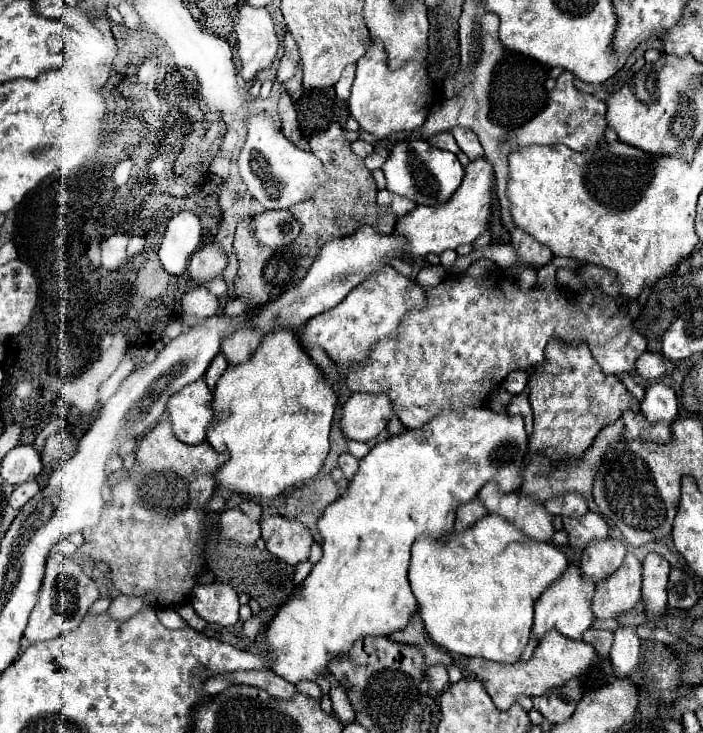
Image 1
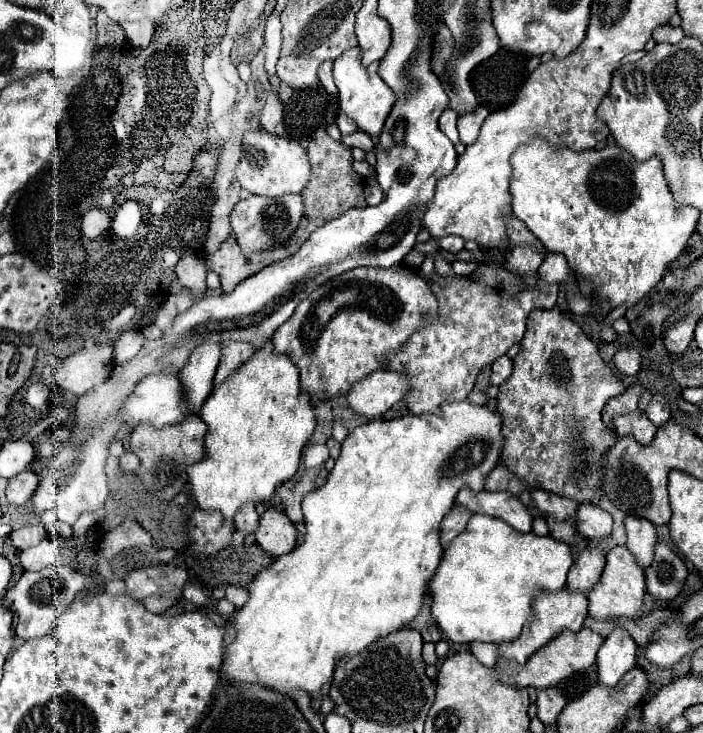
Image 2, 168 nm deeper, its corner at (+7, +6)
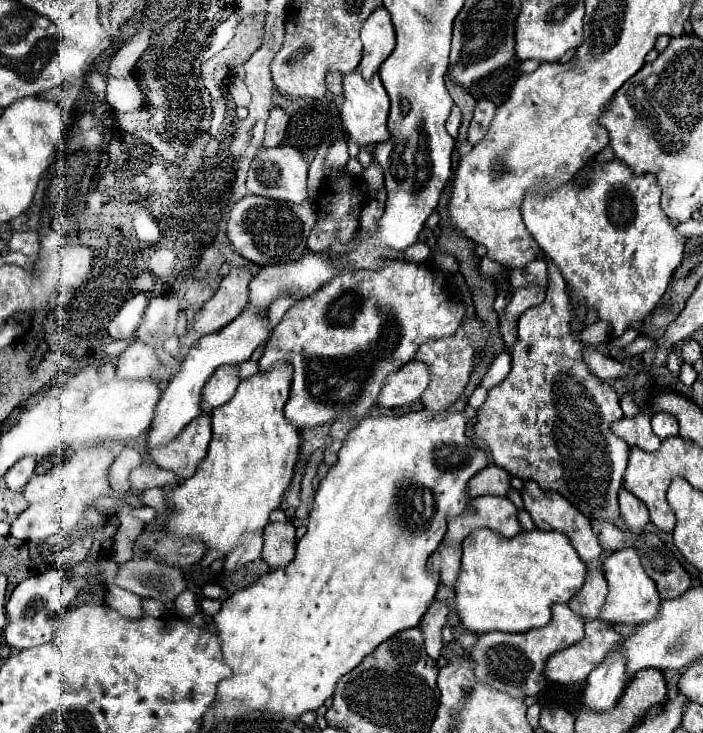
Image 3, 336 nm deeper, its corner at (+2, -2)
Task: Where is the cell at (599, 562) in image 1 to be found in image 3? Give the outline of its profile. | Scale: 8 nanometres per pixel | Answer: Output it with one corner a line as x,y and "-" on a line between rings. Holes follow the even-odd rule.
590,568
582,590
572,596
568,606
580,618
594,620
598,618
598,612
604,606
604,600
606,600
606,578
600,568

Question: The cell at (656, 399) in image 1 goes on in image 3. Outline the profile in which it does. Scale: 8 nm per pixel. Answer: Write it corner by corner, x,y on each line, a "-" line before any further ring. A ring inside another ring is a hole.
656,412
652,416
652,428
658,434
658,438
668,438
668,436
676,436
678,434
678,422
668,412

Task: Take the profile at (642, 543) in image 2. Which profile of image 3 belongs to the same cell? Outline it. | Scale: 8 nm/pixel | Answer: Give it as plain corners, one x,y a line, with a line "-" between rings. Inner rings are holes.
622,486
620,492
618,492
618,500
620,500
620,512
622,512
622,518
624,518
626,526
628,526
634,534
642,534
642,532
644,532
644,526
646,526
648,520
650,520
644,502
638,500
638,498
636,498
632,492
628,492
624,486

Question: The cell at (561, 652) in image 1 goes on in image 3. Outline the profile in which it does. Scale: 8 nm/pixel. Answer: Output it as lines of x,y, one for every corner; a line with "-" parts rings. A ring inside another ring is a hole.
588,620
586,622
586,634
580,642
556,652
554,656
550,656
548,664
546,664
546,678
558,684
576,684
576,682
584,682
586,676
608,656
612,654
622,642
622,636
614,630
614,624
610,622
602,622
602,620

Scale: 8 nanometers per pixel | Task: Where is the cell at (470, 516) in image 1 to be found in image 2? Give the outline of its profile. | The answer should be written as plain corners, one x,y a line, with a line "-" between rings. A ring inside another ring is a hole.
455,504
451,510
449,510
449,514
443,518
443,522
441,522
441,544
443,544
443,548
459,534
459,532
463,532
465,530
465,526
467,526
467,520
471,518
471,510
467,510
465,506
459,506
459,504

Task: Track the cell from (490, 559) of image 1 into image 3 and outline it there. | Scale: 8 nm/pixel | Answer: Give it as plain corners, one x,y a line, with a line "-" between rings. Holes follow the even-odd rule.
478,528
462,542
462,570
456,584
456,610
466,630
474,634
482,632
528,632
542,628
550,620
550,606
556,602
568,602
586,580
586,564
572,548
568,536
550,530
520,532
512,538
504,538
488,528

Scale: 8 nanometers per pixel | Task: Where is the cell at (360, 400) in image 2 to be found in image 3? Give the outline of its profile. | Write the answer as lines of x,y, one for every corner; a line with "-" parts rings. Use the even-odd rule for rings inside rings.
412,360
408,362
408,366
388,376
388,382
380,390
378,406
386,408
408,406
422,396
422,392
428,388
428,382
430,382
430,368
424,362

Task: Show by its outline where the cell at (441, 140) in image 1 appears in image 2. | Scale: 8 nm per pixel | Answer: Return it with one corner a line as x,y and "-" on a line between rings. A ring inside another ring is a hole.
447,108
447,110
441,114
441,118
439,118
439,128
441,128
441,132
443,132
453,144
459,142
455,122
457,122
457,114
455,114
453,110
449,110
449,108

